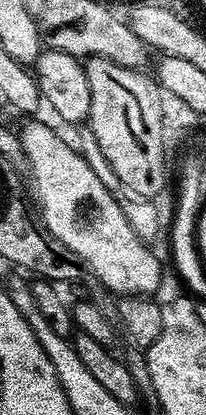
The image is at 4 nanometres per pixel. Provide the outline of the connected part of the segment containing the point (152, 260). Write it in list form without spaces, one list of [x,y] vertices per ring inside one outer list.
[[[38,119],[25,120],[28,122],[19,126],[18,132],[22,151],[28,156],[27,172],[32,173],[32,189],[40,204],[43,228],[81,257],[86,268],[112,294],[120,297],[155,294],[160,285],[160,261],[148,250],[149,242],[130,227],[130,219],[122,215],[122,207],[106,191],[102,179],[94,175],[94,167],[86,163],[84,156],[56,137],[50,126],[34,120]]]

